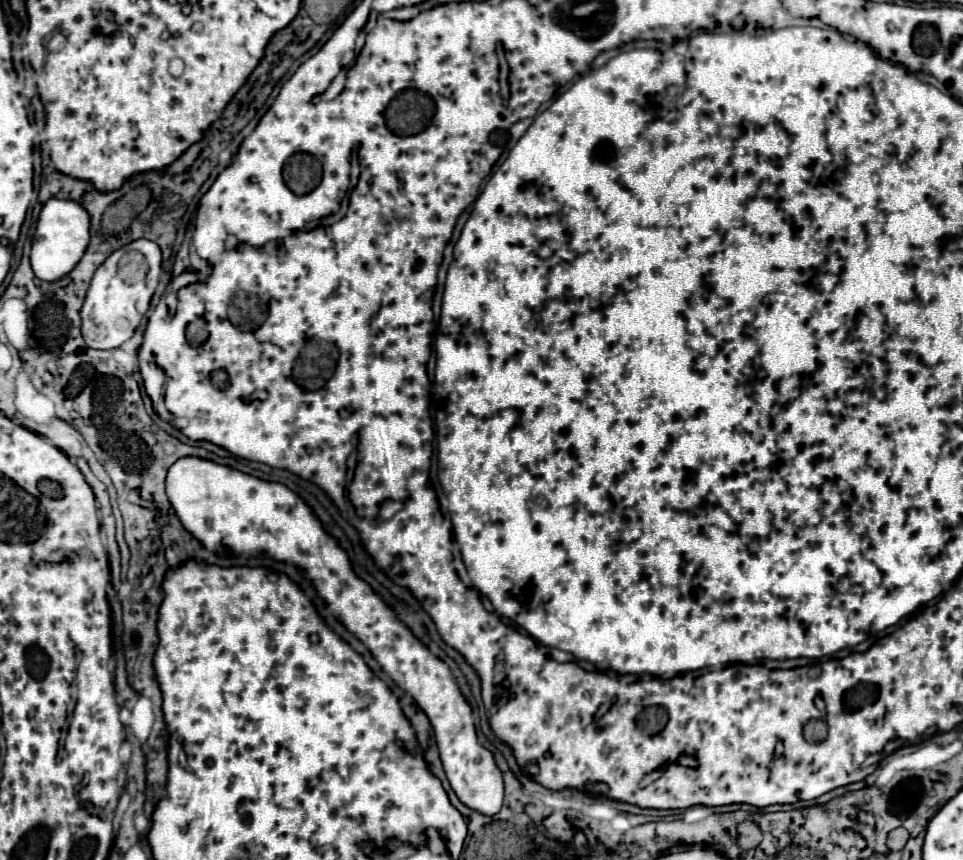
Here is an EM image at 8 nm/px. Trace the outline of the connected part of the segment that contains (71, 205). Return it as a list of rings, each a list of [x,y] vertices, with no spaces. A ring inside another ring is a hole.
[[[57,198],[47,200],[39,214],[37,230],[33,236],[33,248],[31,248],[31,266],[35,276],[47,282],[67,276],[87,252],[91,240],[89,230],[91,230],[89,212],[79,202],[57,200]]]

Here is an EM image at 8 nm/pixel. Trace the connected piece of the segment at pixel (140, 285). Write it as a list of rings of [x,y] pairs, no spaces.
[[[139,238],[119,250],[115,250],[95,272],[91,286],[85,296],[85,304],[81,308],[81,332],[83,340],[89,348],[109,350],[119,348],[125,340],[129,340],[149,308],[151,296],[157,288],[161,276],[161,250],[155,242],[147,238]]]

